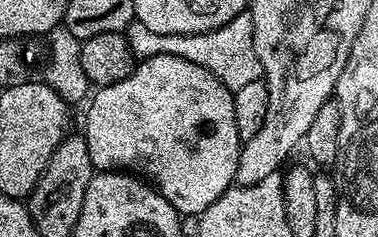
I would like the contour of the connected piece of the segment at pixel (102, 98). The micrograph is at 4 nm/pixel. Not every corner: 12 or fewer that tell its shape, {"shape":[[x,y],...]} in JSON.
{"shape":[[183,57],[94,90],[98,172],[140,173],[182,217],[237,178],[233,96]]}

